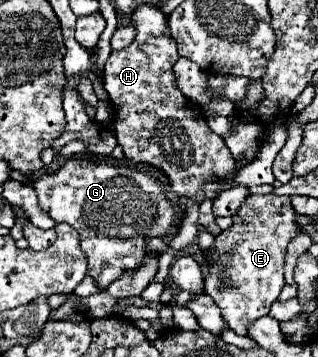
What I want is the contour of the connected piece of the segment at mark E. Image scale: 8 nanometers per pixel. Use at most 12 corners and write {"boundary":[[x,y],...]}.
{"boundary":[[249,196],[205,278],[239,336],[279,298],[289,196]]}

